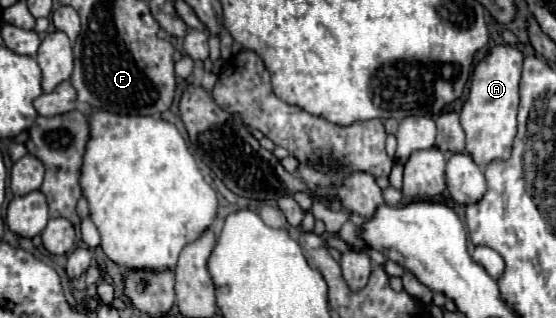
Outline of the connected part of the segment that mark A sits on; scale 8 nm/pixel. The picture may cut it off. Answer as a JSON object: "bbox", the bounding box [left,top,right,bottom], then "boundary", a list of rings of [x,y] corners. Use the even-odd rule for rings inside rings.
{"bbox":[461,46,523,168],"boundary":[[[495,46],[489,56],[485,56],[473,70],[473,80],[471,80],[471,90],[469,98],[463,104],[461,110],[461,126],[467,136],[465,152],[473,158],[475,164],[481,168],[489,166],[493,160],[507,160],[513,150],[513,138],[517,134],[517,106],[519,106],[519,78],[521,78],[521,64],[523,64],[523,54],[515,46]]]}

